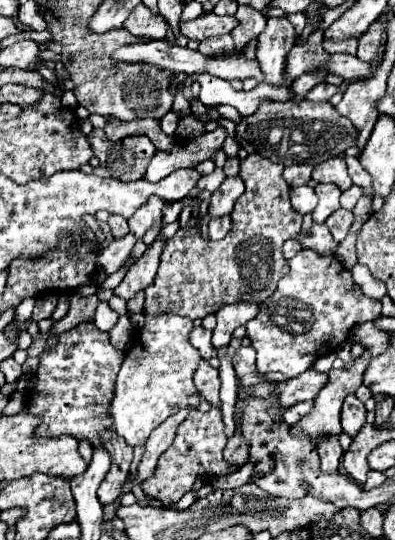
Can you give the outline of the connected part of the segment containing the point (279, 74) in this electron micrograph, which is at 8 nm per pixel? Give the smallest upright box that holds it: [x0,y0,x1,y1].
[257,17,295,85]

